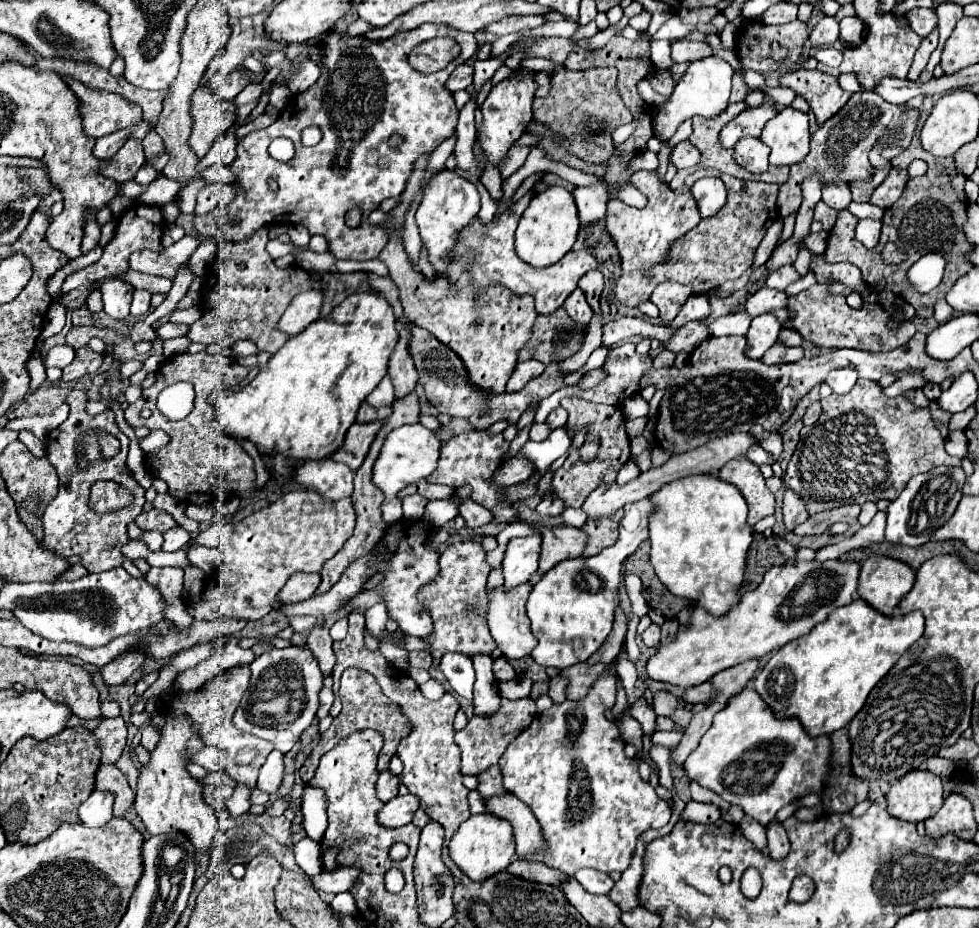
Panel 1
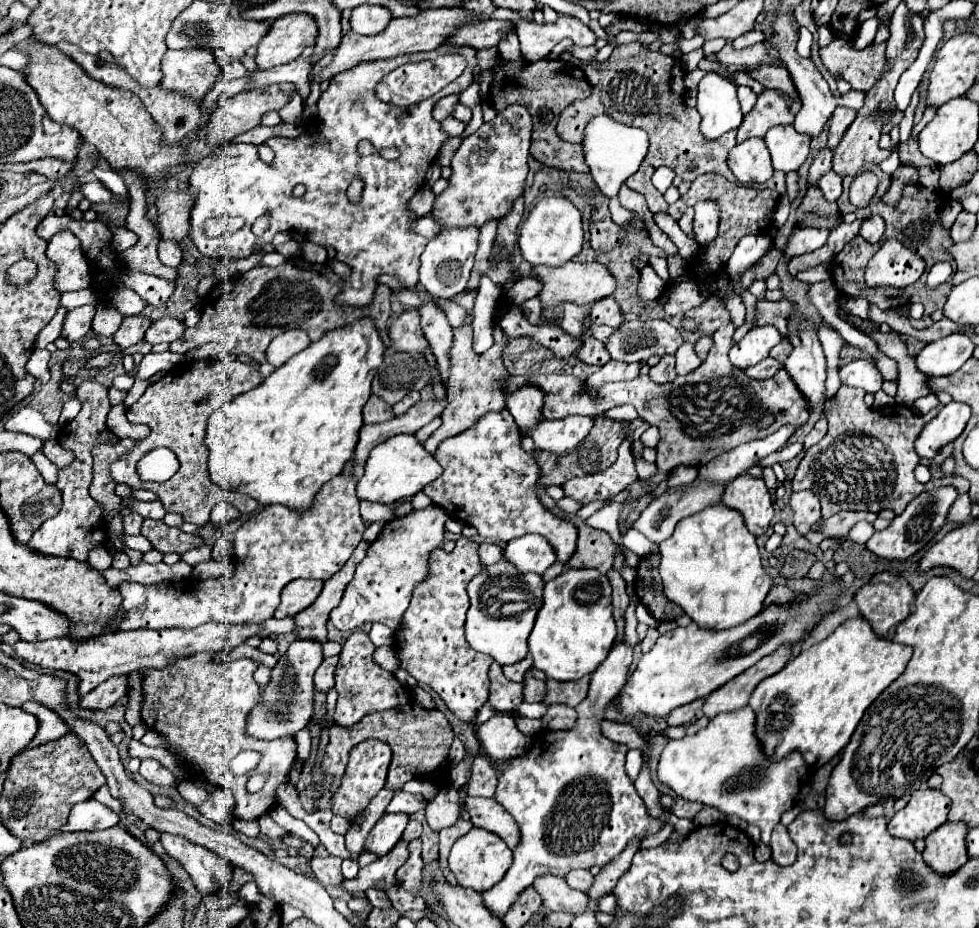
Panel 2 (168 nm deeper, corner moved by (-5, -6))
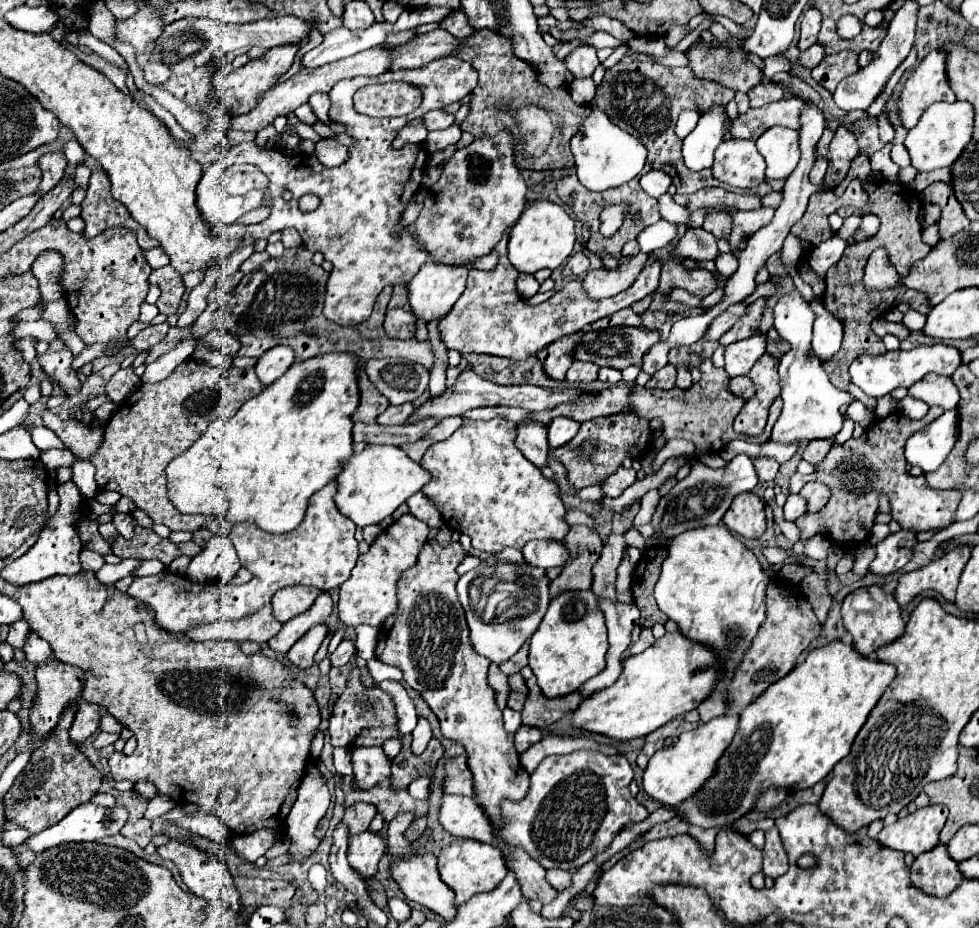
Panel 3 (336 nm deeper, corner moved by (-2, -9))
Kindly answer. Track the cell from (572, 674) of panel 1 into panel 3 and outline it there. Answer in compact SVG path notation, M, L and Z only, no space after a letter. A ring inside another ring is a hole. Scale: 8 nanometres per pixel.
M536 678L526 680L528 686L528 698L522 708L522 724L524 726L536 726L536 728L548 728L550 724L558 722L562 716L574 712L580 704L580 694L572 692L562 698L546 698L540 688L536 686Z

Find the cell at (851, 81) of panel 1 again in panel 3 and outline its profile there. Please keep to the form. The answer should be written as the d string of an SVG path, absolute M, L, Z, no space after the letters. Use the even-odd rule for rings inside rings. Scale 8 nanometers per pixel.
M900 10L896 12L894 20L892 20L890 26L888 26L888 34L886 34L886 38L882 40L882 44L880 44L878 51L874 54L872 62L870 62L868 66L860 68L856 74L852 74L852 82L844 78L844 80L838 84L836 92L833 93L833 99L840 110L844 110L844 112L850 112L850 110L862 110L862 112L866 112L872 102L884 92L884 86L886 86L886 82L890 80L892 72L904 62L904 58L908 56L908 52L910 52L910 48L912 48L914 34L916 34L916 28L914 28L914 26L916 26L916 22L906 22L904 18L900 18Z

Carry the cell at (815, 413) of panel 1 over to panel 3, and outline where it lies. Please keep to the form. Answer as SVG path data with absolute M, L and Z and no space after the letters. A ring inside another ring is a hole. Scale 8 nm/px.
M828 440L808 442L808 446L806 446L806 450L804 450L804 460L810 462L810 464L820 464L820 462L826 458L830 446L832 446L832 444L830 444Z

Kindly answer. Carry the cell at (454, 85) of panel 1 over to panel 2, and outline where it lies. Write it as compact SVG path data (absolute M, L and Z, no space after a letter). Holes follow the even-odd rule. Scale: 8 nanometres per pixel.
M449 95L449 97L439 99L437 105L435 105L435 109L433 109L433 117L435 117L437 121L447 119L447 117L453 113L453 109L457 107L457 103L459 103L459 95Z

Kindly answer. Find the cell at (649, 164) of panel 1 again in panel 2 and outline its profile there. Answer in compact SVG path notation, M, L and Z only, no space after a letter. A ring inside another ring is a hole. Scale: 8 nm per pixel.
M659 167L659 169L653 173L651 181L653 181L653 185L655 185L661 193L665 193L667 187L671 185L673 177L675 177L675 171L673 171L673 169L669 169L669 167Z

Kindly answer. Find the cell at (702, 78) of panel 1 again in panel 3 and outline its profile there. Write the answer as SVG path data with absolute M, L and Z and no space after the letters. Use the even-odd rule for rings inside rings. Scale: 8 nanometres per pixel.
M720 106L712 108L708 114L700 116L698 126L686 136L682 146L684 164L692 172L700 172L704 168L710 168L714 162L714 150L722 144L722 136L726 130L726 110Z

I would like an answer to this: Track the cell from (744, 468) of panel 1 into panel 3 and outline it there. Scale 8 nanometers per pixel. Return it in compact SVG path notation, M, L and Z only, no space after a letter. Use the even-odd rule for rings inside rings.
M750 492L740 494L724 514L724 524L742 538L760 538L766 530L764 502Z

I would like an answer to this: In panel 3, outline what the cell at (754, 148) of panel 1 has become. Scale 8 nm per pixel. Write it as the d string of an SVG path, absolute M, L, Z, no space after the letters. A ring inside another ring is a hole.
M726 140L714 152L712 176L740 188L754 188L764 182L766 162L752 140Z

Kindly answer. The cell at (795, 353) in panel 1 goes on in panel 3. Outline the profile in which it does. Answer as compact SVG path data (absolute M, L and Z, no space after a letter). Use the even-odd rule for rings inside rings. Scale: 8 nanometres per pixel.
M748 376L730 378L730 382L728 382L728 392L736 394L736 396L740 396L740 398L744 398L744 400L748 400L748 398L752 398L752 394L754 394L754 384L750 382Z

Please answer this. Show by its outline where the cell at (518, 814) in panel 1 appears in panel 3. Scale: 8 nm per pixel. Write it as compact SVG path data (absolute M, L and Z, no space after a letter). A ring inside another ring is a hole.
M444 794L440 802L438 822L452 836L496 844L494 828L474 798Z

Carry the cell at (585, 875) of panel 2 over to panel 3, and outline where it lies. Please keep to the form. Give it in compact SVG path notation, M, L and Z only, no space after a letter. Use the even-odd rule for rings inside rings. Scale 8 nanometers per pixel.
M552 868L552 870L546 870L546 880L550 886L554 886L554 890L562 890L566 886L570 886L570 880L572 874L566 872L566 870L560 870L560 868Z

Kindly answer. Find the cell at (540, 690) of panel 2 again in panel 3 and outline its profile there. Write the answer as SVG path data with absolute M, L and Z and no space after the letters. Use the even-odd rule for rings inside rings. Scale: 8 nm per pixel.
M510 674L508 684L510 684L510 696L512 696L512 698L508 698L508 708L522 710L524 700L528 696L528 688L524 684L524 678L520 674Z

